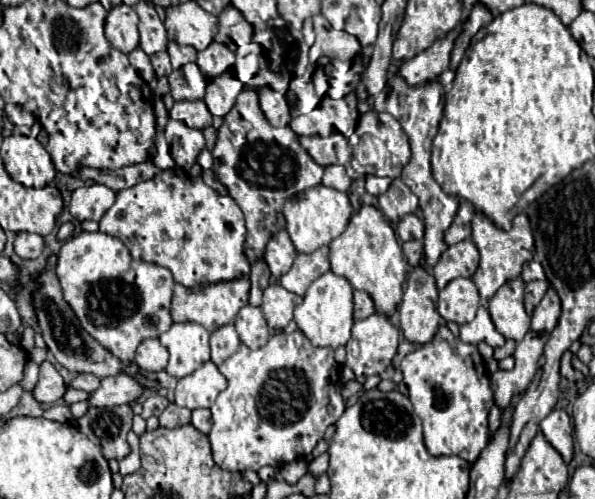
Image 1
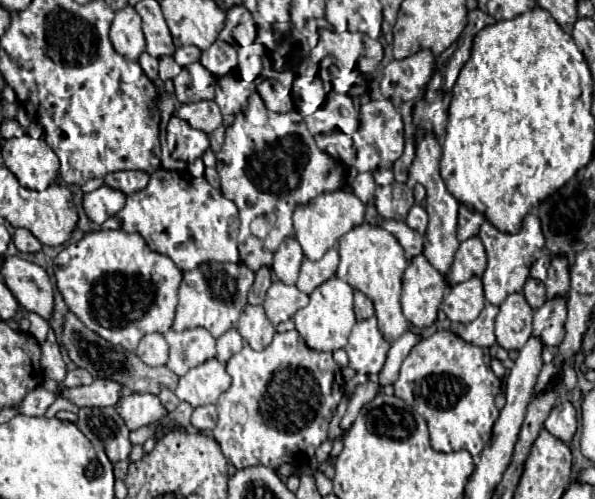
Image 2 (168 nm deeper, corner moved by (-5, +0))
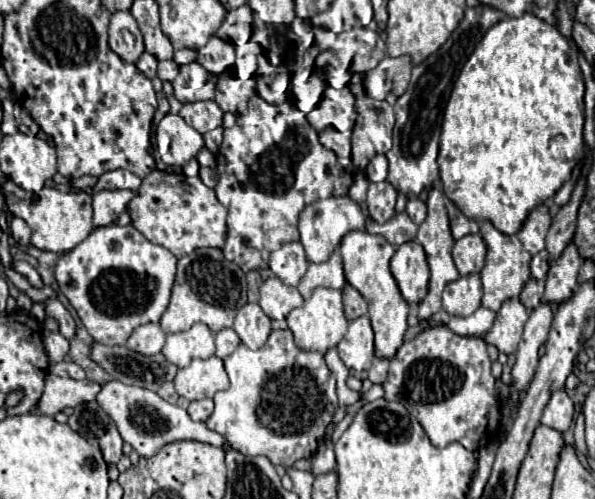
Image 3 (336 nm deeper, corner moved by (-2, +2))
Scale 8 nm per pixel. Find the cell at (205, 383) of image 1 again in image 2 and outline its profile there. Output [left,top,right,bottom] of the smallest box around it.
[175,359,231,407]

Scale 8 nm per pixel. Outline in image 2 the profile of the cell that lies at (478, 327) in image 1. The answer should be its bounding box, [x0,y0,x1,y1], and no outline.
[457,303,499,347]

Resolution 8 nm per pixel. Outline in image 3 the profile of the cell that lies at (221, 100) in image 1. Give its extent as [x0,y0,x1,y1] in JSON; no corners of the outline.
[216,75,256,113]

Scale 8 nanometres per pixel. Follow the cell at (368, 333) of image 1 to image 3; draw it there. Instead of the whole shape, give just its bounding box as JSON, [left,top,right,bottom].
[336,315,374,371]

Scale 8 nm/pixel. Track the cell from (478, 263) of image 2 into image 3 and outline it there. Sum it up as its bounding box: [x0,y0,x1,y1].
[452,235,486,275]

